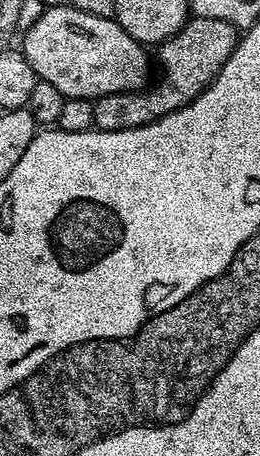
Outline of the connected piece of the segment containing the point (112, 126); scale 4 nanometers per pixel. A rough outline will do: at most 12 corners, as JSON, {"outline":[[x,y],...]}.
{"outline":[[191,17],[157,47],[162,75],[94,102],[93,129],[140,128],[187,106],[238,47]]}

